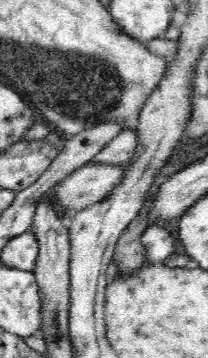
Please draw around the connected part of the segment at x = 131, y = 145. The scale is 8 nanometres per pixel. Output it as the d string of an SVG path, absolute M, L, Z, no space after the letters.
M135 129L121 130L105 147L95 155L92 164L124 166L137 147Z

